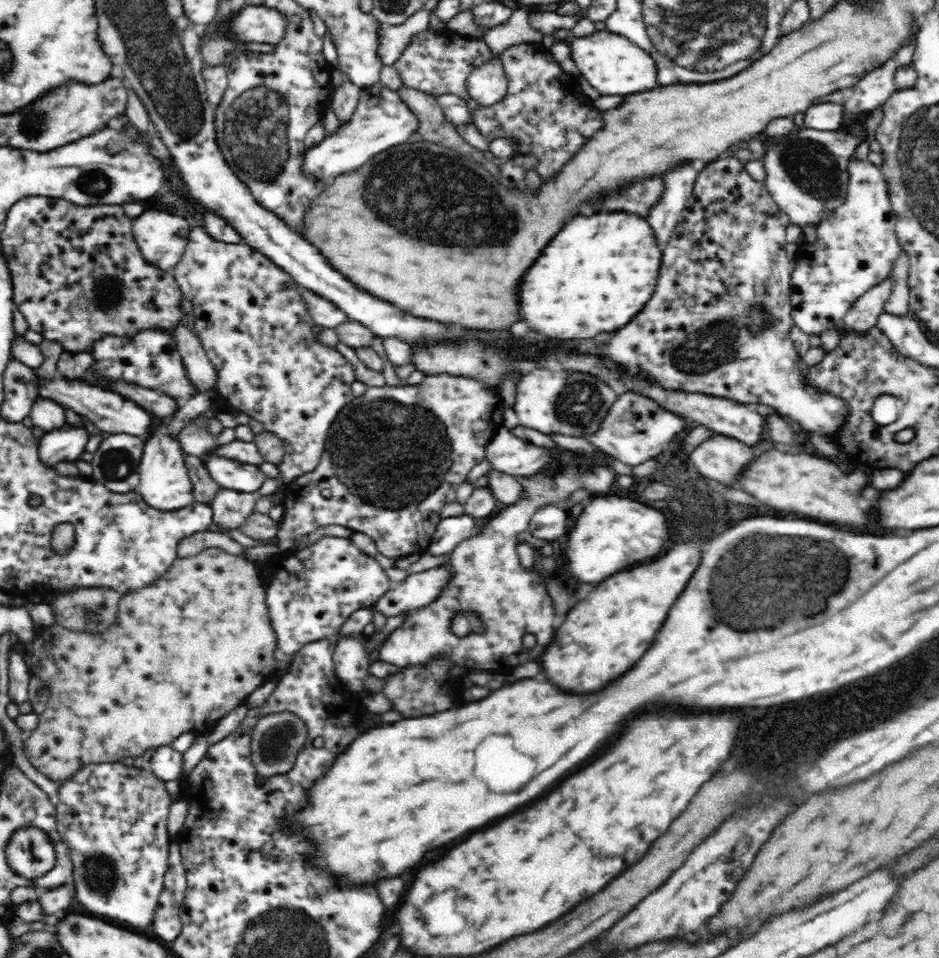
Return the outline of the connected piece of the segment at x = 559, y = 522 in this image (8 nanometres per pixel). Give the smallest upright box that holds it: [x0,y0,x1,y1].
[527,504,568,544]

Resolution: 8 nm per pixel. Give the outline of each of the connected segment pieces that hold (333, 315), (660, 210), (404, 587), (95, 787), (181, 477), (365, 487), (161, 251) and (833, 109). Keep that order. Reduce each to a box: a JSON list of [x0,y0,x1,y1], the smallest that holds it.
[[299,287,349,328],[646,164,700,248],[376,566,449,618],[56,761,173,930],[135,428,195,510],[277,373,505,558],[132,206,191,272],[803,102,844,132]]

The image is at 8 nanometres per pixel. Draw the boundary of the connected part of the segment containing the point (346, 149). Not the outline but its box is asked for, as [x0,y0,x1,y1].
[301,82,420,182]

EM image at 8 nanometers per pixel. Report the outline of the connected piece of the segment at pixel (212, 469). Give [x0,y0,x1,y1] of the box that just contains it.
[204,456,267,496]

